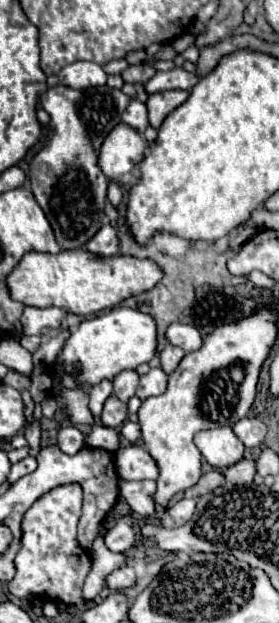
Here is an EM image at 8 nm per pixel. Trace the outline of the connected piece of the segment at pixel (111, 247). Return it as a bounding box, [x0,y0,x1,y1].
[83,225,119,257]

